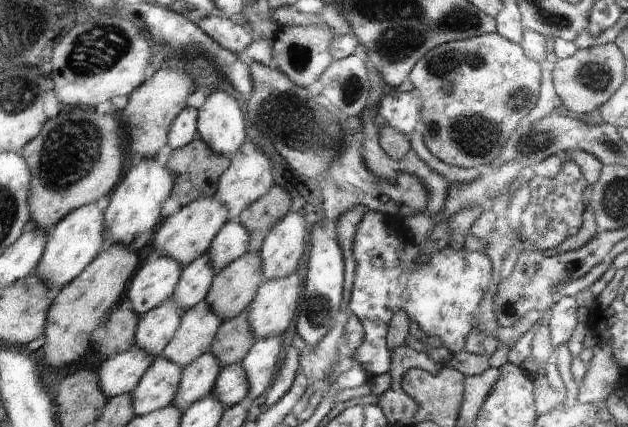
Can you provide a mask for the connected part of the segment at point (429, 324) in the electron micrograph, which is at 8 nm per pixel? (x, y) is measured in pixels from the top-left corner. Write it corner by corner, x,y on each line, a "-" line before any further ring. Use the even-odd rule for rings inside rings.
371,210
363,215
361,222
357,225
357,234
352,248
357,270
349,308
363,325
365,336
361,346
351,354
370,376
390,371
391,352
387,346
386,336
389,321
397,311
405,311
409,320
416,322
427,337
440,336
443,347
446,347
451,353
462,351
466,343
466,336
474,328
475,314
488,290
492,277
492,262
486,252
469,251
466,247
455,250
450,244
430,252
427,262
419,265
416,260
423,254
421,246
415,242
402,243
395,233
395,225
391,224
390,220
385,222
383,215
384,213

